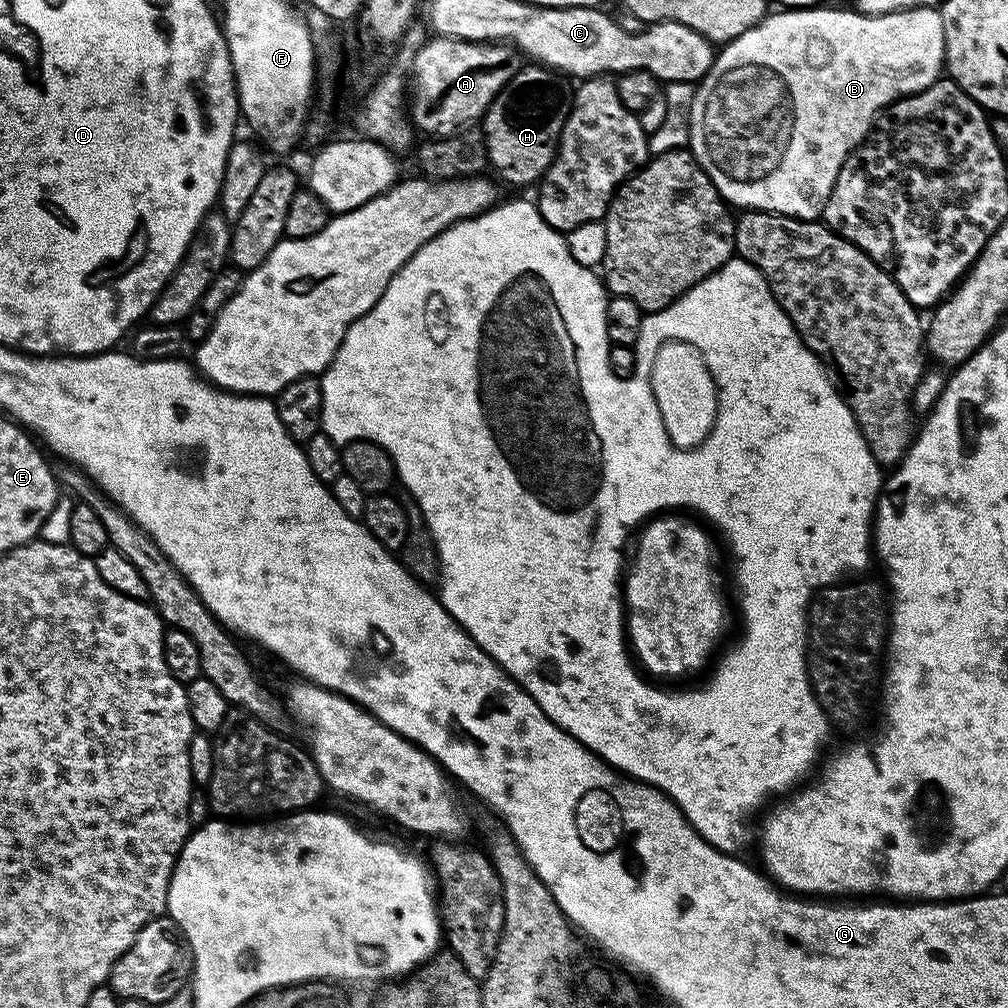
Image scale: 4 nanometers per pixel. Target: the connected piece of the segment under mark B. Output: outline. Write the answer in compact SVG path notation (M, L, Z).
M823 6L774 12L765 15L759 24L746 30L746 34L738 34L738 38L729 40L717 51L712 69L696 84L696 93L692 96L692 108L688 112L688 144L692 157L702 166L712 185L720 192L721 198L733 209L775 212L778 216L790 216L793 220L816 220L823 213L830 198L844 159L868 135L878 113L901 96L912 96L915 92L929 88L935 80L941 79L944 68L942 18L935 7L911 8L881 16L865 16L863 12L855 10L847 12L844 8Z

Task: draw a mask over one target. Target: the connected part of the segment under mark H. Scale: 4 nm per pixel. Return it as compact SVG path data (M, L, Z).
M525 63L484 113L482 131L488 162L491 171L496 171L506 183L535 185L552 164L564 123L572 109L574 88L567 82L555 68Z

